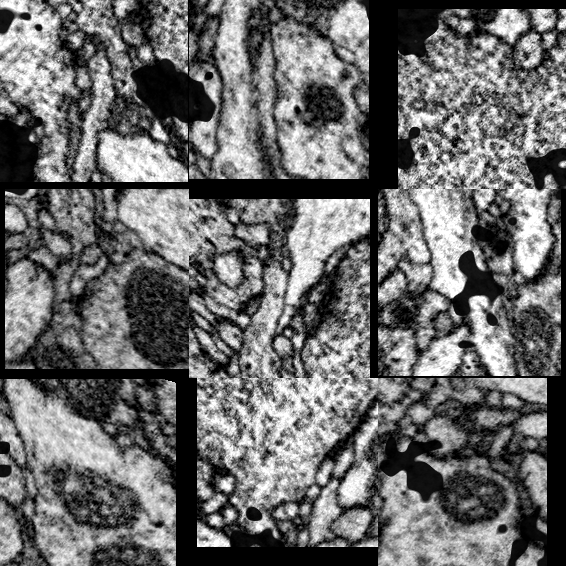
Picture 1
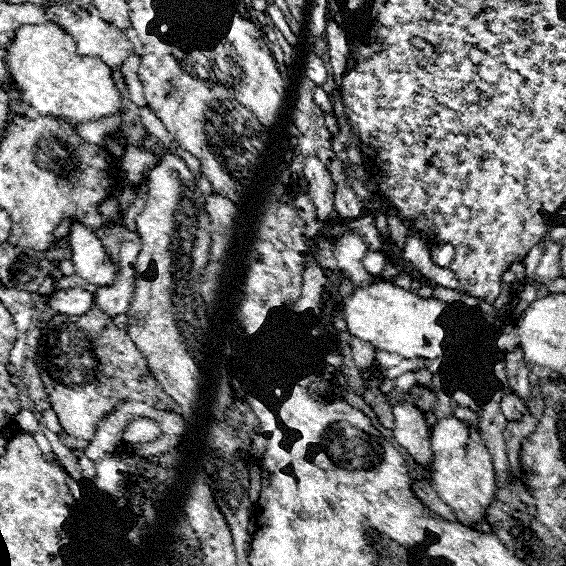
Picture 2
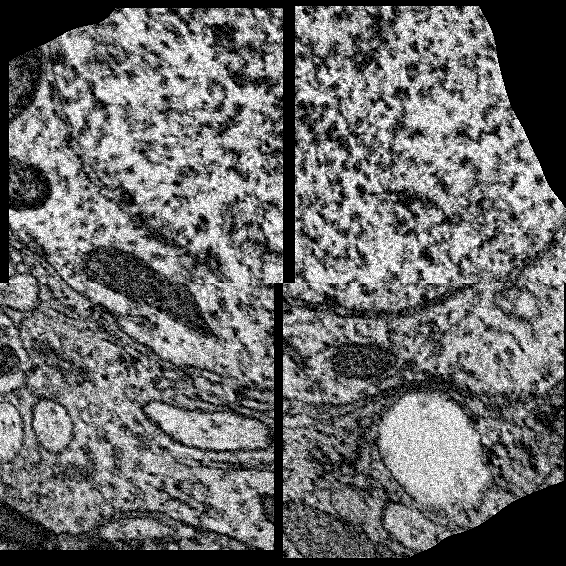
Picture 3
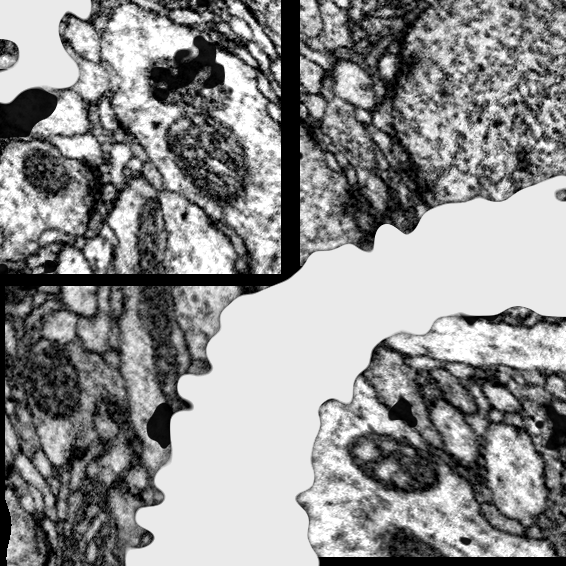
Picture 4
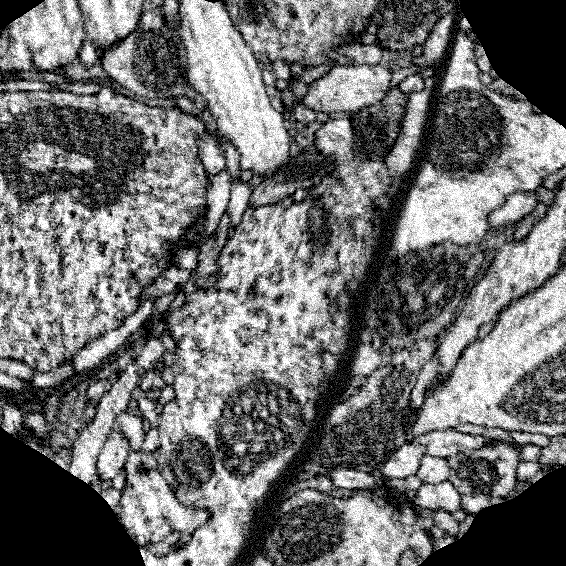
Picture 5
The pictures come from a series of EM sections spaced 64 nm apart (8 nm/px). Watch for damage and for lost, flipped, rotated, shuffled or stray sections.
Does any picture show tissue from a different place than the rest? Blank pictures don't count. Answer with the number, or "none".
3

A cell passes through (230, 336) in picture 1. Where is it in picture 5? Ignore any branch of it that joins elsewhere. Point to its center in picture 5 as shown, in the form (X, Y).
(111, 461)

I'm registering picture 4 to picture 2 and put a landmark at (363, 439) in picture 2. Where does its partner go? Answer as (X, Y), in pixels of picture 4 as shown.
(408, 455)

